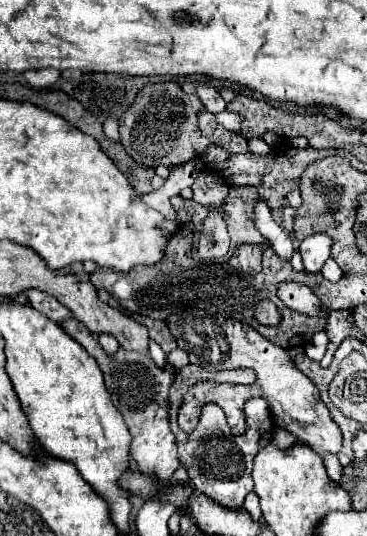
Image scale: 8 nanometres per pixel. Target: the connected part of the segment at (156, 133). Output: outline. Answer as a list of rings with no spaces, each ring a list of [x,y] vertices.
[[[147,83],[119,119],[121,143],[135,161],[147,167],[179,165],[189,159],[197,159],[211,145],[211,141],[207,141],[197,127],[199,109],[203,109],[199,97],[185,93],[181,85]]]

